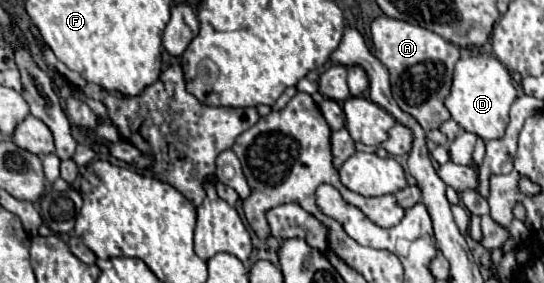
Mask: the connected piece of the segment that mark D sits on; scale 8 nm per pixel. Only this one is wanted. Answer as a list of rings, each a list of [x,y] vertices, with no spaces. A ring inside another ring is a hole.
[[[478,55],[478,57],[460,59],[456,63],[454,83],[450,95],[446,97],[446,107],[452,119],[462,129],[478,135],[484,141],[490,141],[504,137],[506,125],[510,121],[508,111],[514,99],[516,99],[516,87],[508,69],[492,55]]]

